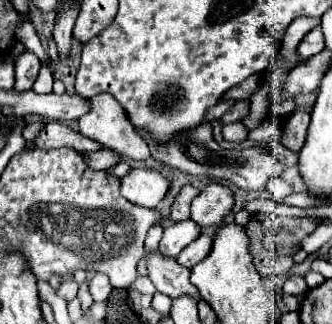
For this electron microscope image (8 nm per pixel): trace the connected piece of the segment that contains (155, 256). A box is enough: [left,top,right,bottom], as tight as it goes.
[146,251,200,299]

